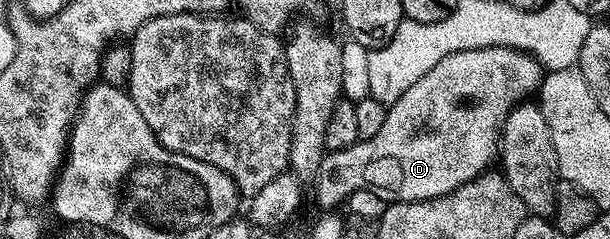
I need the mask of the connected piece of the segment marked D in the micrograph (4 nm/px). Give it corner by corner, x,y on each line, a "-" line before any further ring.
490,46
488,48
470,48
462,52
450,52
450,56
442,56
442,60
438,60
438,64
434,64
434,68
430,68
430,72
426,72
426,76
422,76
422,80
417,80
411,88
406,88
406,92
402,92
402,96
398,96
398,100
394,100
388,106
386,112
386,120
382,123
382,128
375,136
369,138
361,138
350,148
345,150
333,150
325,153
320,171
315,176
314,185
316,185
316,198
324,205
324,208
336,208
336,205
347,203
348,198
354,192
358,192
358,188
370,188
370,192
382,196
382,200
389,204
393,202
421,202
427,198
437,198
438,196
446,196
450,192
454,192
458,188
462,188
462,184
466,184
470,180
474,180
479,174
485,173
489,169
488,166
493,161
497,161
500,152
500,134
504,130
506,124
506,116
510,116
510,112
516,106
521,105
525,100
537,93
540,89
540,79
542,77
542,67
537,58
526,53
524,50
515,50
510,46

